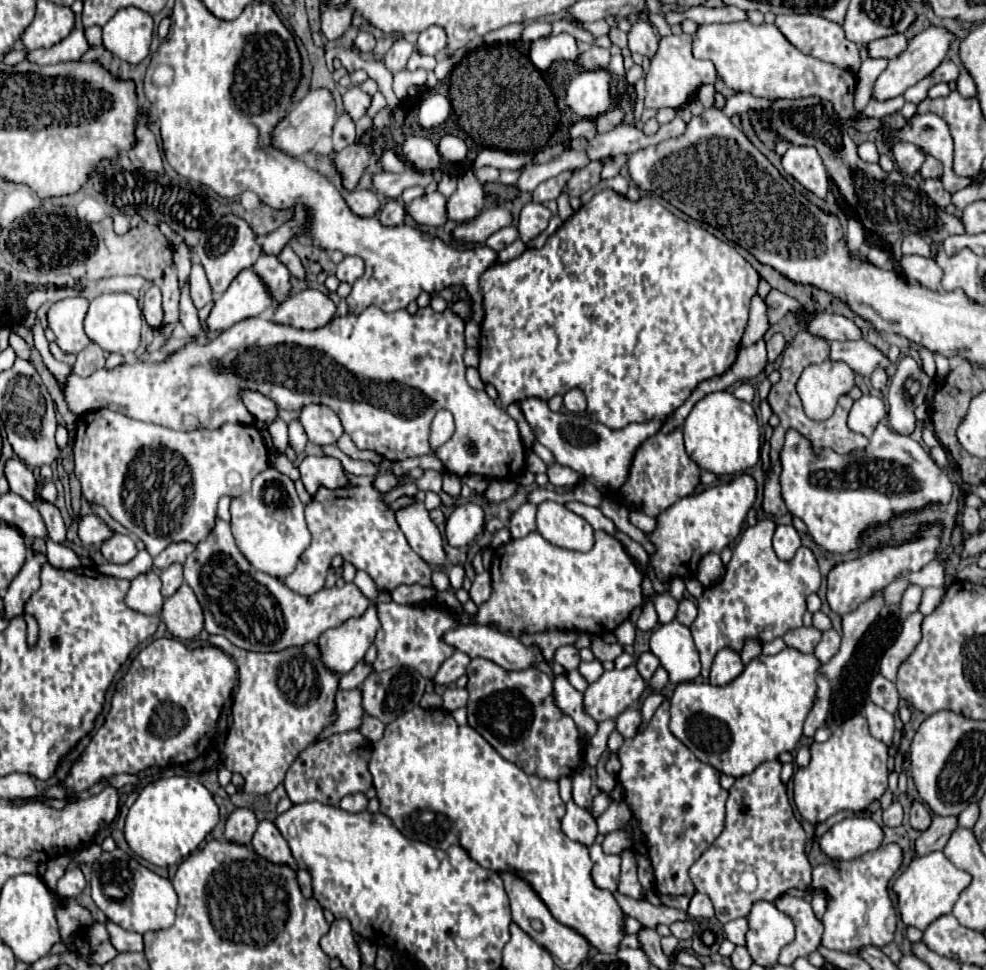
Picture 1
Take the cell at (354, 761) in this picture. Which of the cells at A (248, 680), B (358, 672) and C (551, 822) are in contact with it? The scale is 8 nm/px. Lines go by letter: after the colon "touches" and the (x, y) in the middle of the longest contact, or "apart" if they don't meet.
A: touches (295, 759)
B: apart
C: touches (368, 764)

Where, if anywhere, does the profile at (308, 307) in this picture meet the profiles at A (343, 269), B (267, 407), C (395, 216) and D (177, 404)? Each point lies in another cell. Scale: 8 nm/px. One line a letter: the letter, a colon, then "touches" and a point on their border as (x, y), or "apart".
A: apart
B: apart
C: apart
D: touches (297, 327)

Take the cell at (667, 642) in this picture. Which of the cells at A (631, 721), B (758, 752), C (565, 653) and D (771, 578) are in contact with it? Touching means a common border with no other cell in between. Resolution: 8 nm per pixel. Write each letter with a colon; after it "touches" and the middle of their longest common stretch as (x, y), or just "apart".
A: apart
B: touches (685, 681)
C: apart
D: touches (697, 651)

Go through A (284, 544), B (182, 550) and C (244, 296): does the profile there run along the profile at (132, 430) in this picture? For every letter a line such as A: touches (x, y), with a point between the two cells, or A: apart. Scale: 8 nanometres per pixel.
A: touches (251, 484)
B: touches (173, 543)
C: apart

